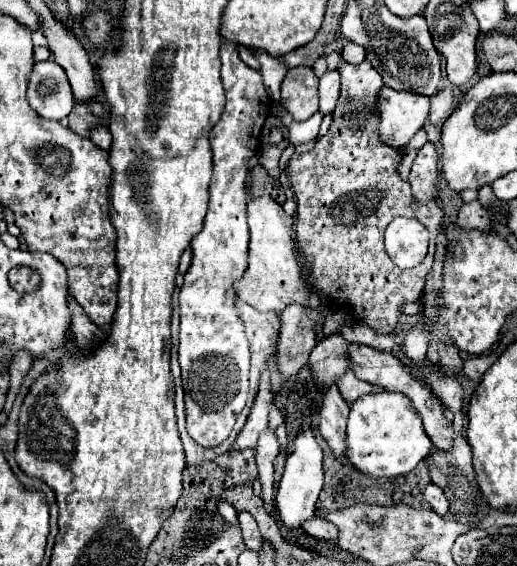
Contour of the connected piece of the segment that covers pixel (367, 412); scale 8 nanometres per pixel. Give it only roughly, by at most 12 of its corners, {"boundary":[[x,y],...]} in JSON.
{"boundary":[[398,392],[350,406],[346,458],[368,478],[394,478],[432,450]]}

